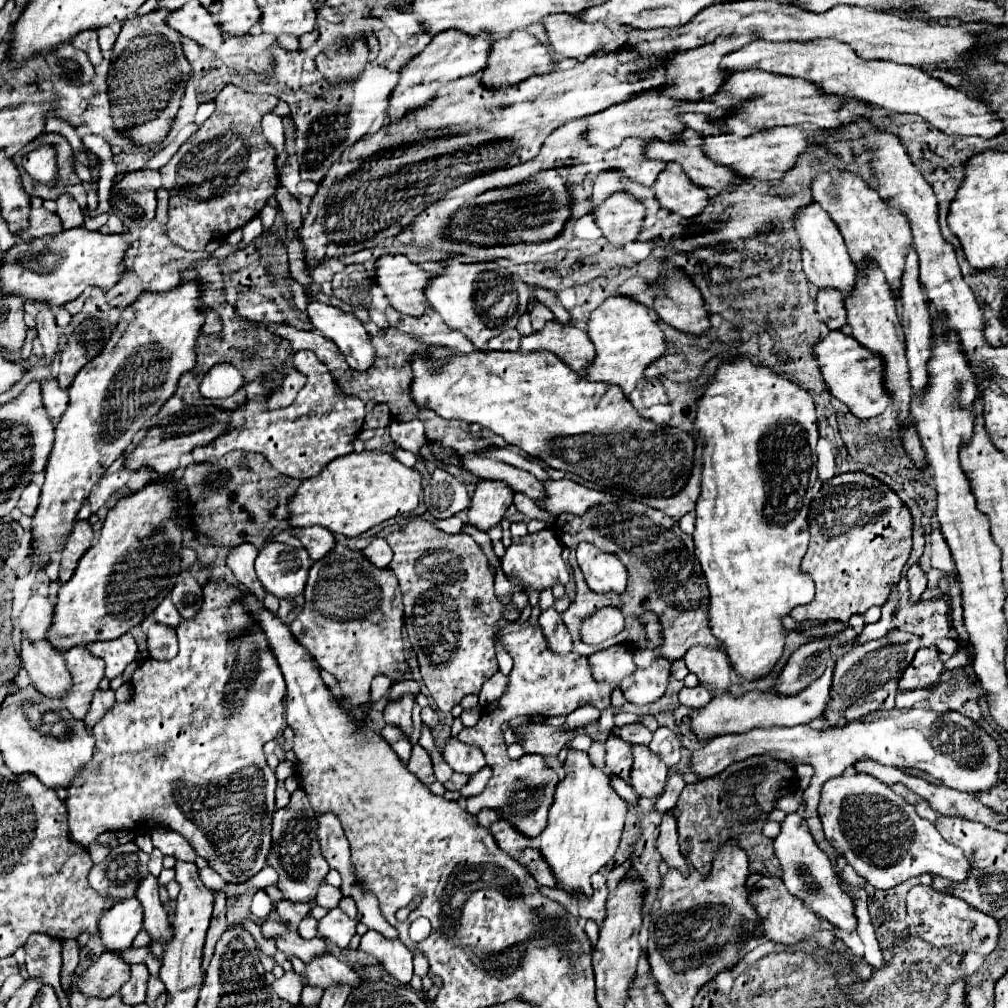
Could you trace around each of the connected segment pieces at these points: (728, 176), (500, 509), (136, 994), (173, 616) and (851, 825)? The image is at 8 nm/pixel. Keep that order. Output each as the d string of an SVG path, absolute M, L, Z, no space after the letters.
M685 129L683 137L679 141L649 141L643 149L643 153L649 159L659 161L677 161L683 171L687 171L689 179L703 187L713 187L719 191L727 191L729 185L741 183L741 179L727 167L709 161L699 147L689 147L687 141L693 137L693 129Z
M483 481L477 485L475 489L475 495L471 497L471 507L467 509L467 519L473 527L477 527L479 531L489 531L493 529L495 525L501 523L507 507L513 503L513 491L509 485L505 485L503 481Z
M145 963L131 965L131 979L119 989L121 999L123 999L127 1005L145 1003L147 979L149 979L149 971L147 971L147 965L145 965Z
M167 597L167 599L165 599L165 601L155 609L153 617L155 617L157 623L163 623L163 625L169 625L169 627L177 627L179 621L181 621L179 611L175 609L175 605L171 603L169 597Z
M845 773L823 783L817 811L827 841L875 889L891 889L921 873L935 873L951 881L967 879L969 863L963 851L947 843L935 825L919 817L901 795L867 773Z

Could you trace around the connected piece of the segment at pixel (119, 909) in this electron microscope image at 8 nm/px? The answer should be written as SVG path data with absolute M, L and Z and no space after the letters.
M137 897L117 901L99 921L99 933L107 951L125 951L143 929L143 909Z

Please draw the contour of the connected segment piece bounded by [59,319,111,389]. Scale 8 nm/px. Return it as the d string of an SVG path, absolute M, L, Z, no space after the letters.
M85 319L77 329L71 333L69 341L61 351L61 367L59 367L59 387L67 389L75 375L95 359L103 345L107 345L111 337L111 327L107 321L101 319Z

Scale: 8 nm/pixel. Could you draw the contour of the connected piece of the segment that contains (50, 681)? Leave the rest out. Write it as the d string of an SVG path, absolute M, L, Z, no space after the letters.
M45 639L37 643L23 641L19 655L35 689L49 699L63 699L63 695L71 689L71 675L63 655Z

